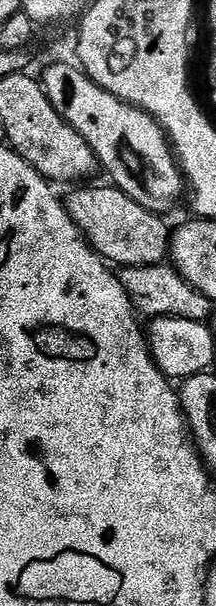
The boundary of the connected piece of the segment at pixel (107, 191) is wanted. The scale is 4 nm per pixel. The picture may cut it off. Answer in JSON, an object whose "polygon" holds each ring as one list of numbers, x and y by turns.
{"polygon":[[113,184,105,185,83,185,81,188,71,189,74,191,70,195,65,195,66,211,68,212,68,216,72,216,79,234,90,243,91,248,99,256,106,259,107,263,113,264,115,267,157,266,165,263,170,252,170,240,172,237,171,227,166,227,166,222,162,219,165,217,161,213,136,204,136,200,132,200,132,196,128,196,125,192,119,190,117,186]]}

